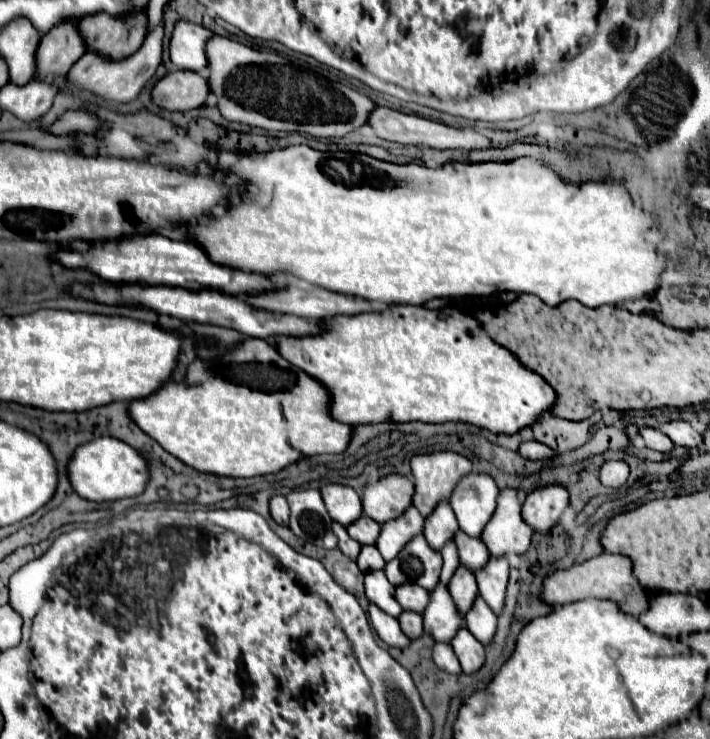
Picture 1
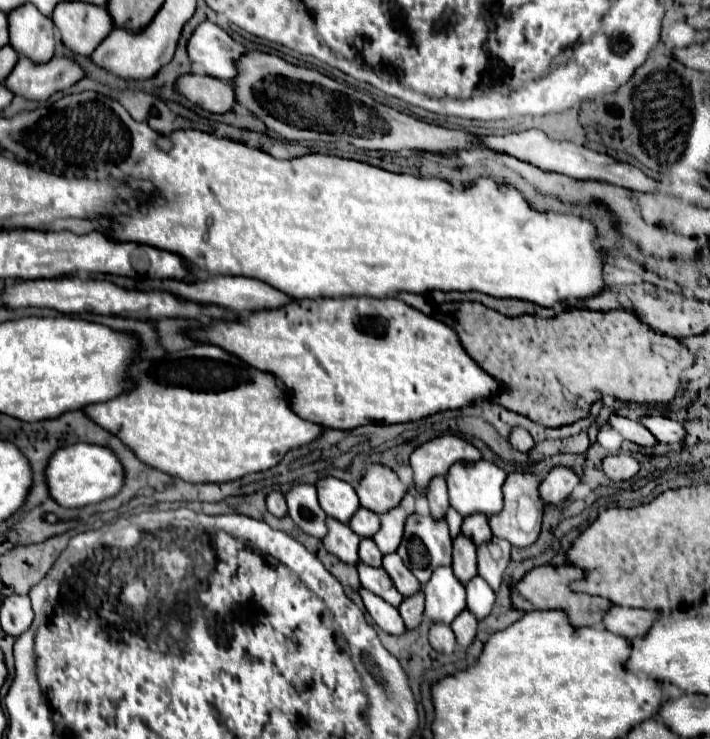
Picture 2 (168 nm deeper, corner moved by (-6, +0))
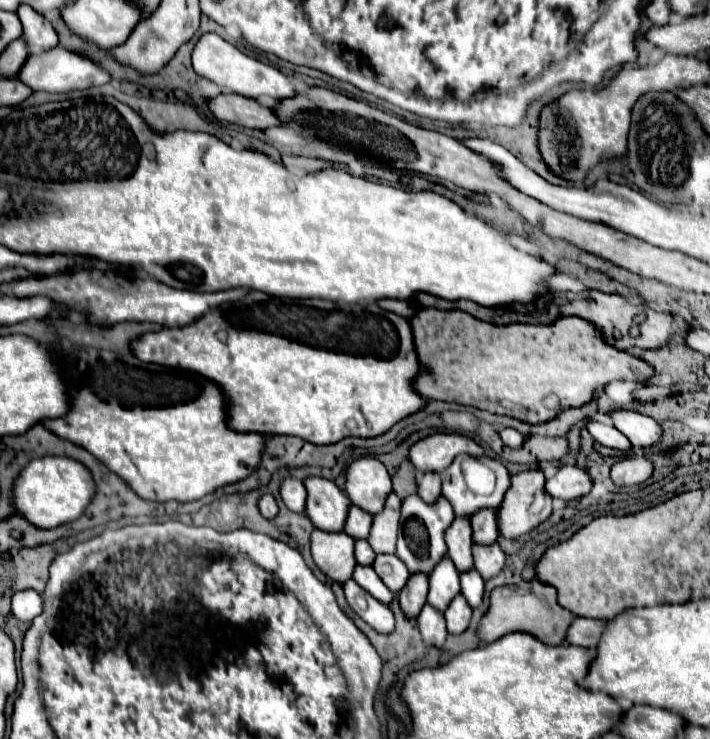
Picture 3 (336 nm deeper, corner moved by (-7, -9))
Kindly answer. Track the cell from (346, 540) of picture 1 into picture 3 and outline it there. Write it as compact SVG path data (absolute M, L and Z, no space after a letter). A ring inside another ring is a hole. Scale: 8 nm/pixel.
M314 530L310 538L310 548L312 548L312 560L318 566L322 574L336 582L346 582L352 578L352 570L356 568L356 558L354 558L354 538L344 534L344 532L324 532L324 530Z

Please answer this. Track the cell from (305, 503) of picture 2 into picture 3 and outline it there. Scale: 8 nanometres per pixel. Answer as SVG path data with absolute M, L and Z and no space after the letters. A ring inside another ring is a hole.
M286 476L280 482L280 496L284 504L294 510L294 512L304 512L304 502L306 502L306 490L304 484L292 476Z

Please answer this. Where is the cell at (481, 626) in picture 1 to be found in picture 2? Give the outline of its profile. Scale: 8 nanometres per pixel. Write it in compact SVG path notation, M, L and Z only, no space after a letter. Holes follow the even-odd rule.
M479 575L469 585L465 585L465 589L467 589L467 609L479 621L489 617L491 609L493 609L493 603L495 603L493 589Z

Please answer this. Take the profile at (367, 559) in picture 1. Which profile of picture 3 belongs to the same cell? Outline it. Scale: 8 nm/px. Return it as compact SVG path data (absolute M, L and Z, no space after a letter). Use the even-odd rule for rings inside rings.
M356 540L354 556L356 556L356 562L358 564L366 564L366 566L370 566L372 564L372 558L376 558L376 554L374 554L372 546L368 544L368 540Z

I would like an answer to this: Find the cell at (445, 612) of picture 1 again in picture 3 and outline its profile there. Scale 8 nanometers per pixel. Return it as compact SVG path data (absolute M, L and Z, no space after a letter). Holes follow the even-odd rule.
M448 554L436 564L436 568L430 572L430 592L428 592L428 602L432 606L438 606L438 610L446 610L448 602L460 592L460 582L458 582L460 572L456 570L454 562L448 558Z

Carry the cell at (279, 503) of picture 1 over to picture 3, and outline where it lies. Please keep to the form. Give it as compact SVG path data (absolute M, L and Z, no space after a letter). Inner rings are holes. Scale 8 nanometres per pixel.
M262 494L258 500L258 508L260 508L260 514L268 520L278 514L278 504L276 504L276 498L272 494Z

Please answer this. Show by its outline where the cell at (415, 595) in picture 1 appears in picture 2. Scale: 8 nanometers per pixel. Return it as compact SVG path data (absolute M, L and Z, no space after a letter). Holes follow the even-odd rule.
M391 553L391 555L385 555L383 557L383 569L389 573L391 581L395 583L395 587L399 589L399 593L403 597L411 597L411 595L415 595L415 593L421 591L421 583L403 565L403 561L399 561L399 555L397 553Z

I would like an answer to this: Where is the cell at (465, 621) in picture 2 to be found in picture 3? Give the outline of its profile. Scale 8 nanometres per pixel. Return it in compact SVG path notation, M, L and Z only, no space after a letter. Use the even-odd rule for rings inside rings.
M456 594L448 606L448 610L444 612L446 616L446 626L448 626L448 632L452 634L460 634L466 630L468 622L470 622L470 616L472 616L472 608L468 606L466 598L462 594Z

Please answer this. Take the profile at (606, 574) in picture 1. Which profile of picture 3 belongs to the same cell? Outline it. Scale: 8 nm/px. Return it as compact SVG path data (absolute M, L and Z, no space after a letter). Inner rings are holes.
M530 580L530 582L520 582L516 586L502 586L494 588L490 594L490 608L478 624L478 640L482 644L488 644L510 632L526 632L548 646L560 646L564 644L564 634L574 618L576 616L572 612L558 606L556 590L548 584Z

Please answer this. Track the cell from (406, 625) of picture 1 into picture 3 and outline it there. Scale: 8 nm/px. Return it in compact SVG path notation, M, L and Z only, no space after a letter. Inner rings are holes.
M410 574L406 586L400 590L400 606L408 618L416 618L420 606L424 606L428 594L428 574Z

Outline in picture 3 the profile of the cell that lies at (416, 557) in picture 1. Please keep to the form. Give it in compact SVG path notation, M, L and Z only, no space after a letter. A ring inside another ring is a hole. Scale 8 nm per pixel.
M418 494L406 496L402 500L400 508L400 532L398 532L398 548L396 556L408 566L412 574L416 572L426 572L430 574L436 562L446 554L446 542L444 542L444 532L454 520L454 510L450 502L440 496L434 504L426 504Z

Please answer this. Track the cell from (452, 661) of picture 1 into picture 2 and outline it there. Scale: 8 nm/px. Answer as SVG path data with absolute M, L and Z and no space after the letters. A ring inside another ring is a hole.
M433 623L431 625L429 643L437 653L443 653L443 655L451 655L455 651L455 645L457 645L451 627L443 625L443 623Z

